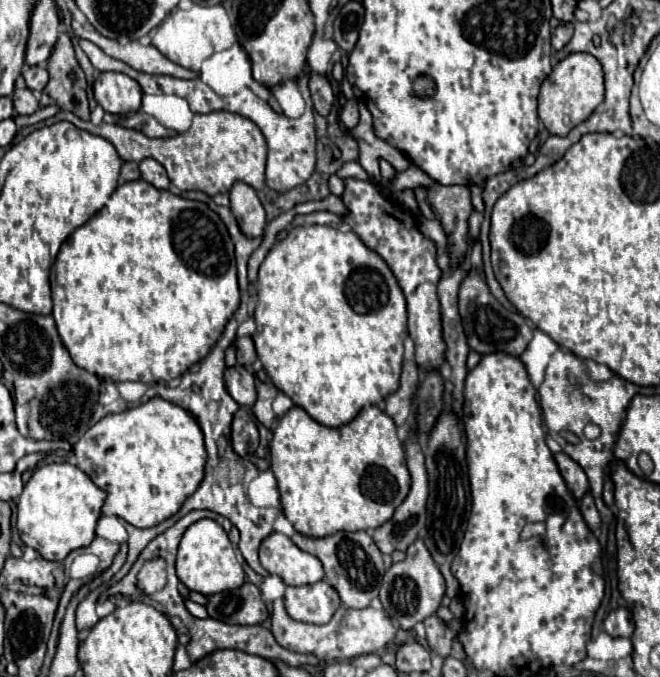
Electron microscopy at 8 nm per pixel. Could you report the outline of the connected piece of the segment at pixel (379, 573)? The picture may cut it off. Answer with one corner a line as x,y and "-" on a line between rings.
355,531
355,533
335,533
329,537
313,539
305,537
301,533
295,533
291,541
305,553
311,553
321,559
323,569
325,569
325,581
337,589
341,603
351,607
351,609
363,609
369,607
371,599
377,597
379,583
385,573
385,563
383,563
383,553
379,553
377,545
365,531

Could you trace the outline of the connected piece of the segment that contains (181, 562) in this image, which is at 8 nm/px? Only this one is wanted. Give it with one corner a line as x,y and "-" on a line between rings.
203,519
191,525
179,545
177,555
177,577
191,589
199,591
203,595
215,595
223,593
227,589
235,589
245,583
245,573
241,563
237,561
235,549
223,531
221,525
217,525
213,519

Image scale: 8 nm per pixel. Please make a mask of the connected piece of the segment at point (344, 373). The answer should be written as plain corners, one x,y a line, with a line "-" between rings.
309,225
309,227
291,227
287,237
279,243
275,243
275,247
267,253
265,261
259,267
259,279
257,279
257,307
255,307
255,323
257,323
257,331
253,335
255,347
257,347
257,355
263,363
265,373
269,375
271,383
285,393
287,397
291,397
291,401
305,409
317,423
325,425
325,427
343,427
347,423
351,423
357,413
365,407
365,405
379,405
387,395
395,393
399,389
399,377
401,377
401,363
403,363
403,341
407,337
407,309
405,309
405,297
401,287
397,285
395,275
391,273
391,269
387,267
387,263
375,253
371,251
353,231
341,233
335,227
327,227
327,225

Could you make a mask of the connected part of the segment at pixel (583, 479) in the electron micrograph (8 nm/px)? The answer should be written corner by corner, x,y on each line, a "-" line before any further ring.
557,453
555,455
555,461
559,465
559,471
567,483
567,489
571,491
571,495
579,501
585,493
589,493
589,483
587,483
587,475
585,471
575,463
571,461
571,457
567,457
565,453

